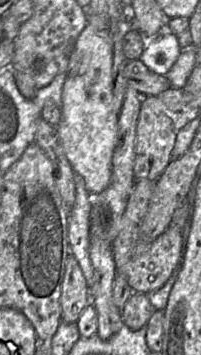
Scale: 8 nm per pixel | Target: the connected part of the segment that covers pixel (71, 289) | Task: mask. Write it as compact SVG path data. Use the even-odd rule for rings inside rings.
M69 255L60 296L61 320L67 323L77 322L89 302L90 295L86 279L76 258Z

